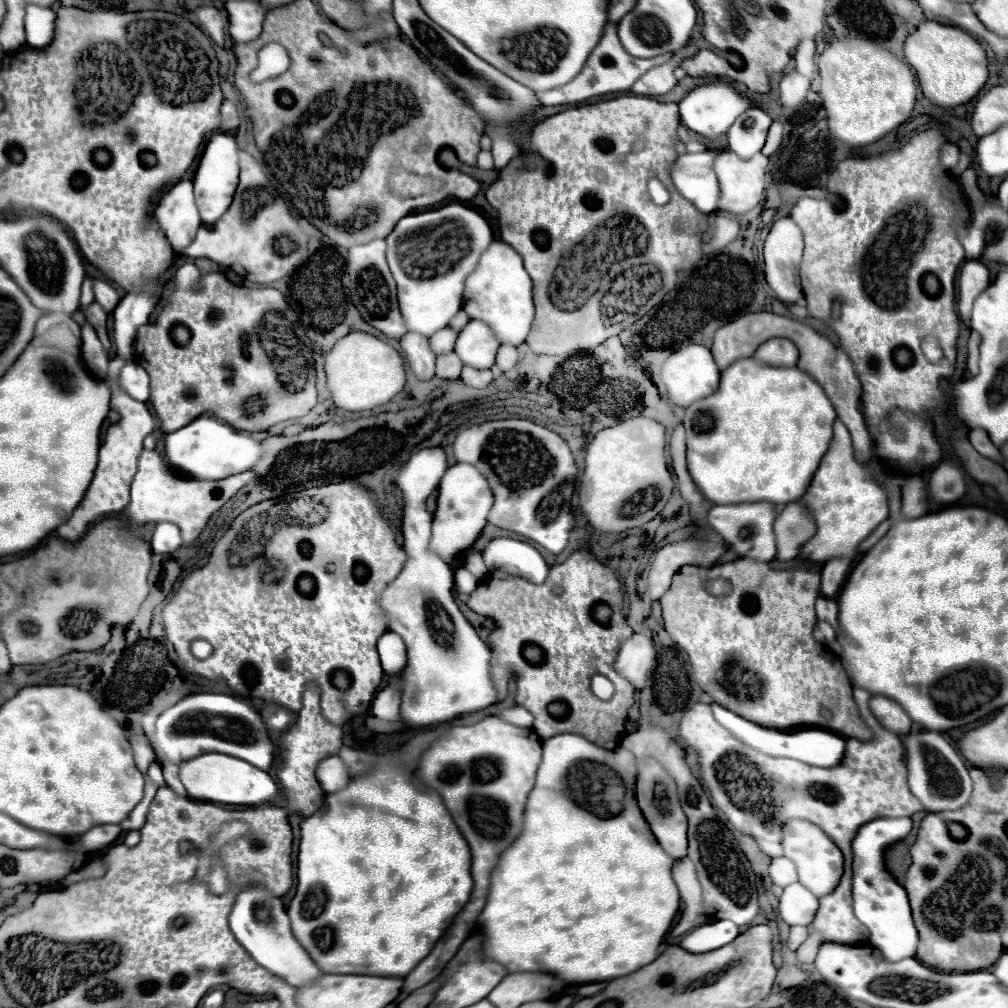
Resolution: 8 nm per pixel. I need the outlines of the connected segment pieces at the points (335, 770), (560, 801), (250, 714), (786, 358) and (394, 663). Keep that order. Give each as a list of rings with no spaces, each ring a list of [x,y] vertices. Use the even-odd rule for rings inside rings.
[[[338,756],[324,758],[318,766],[318,782],[326,794],[338,792],[348,784],[348,768]]]
[[[558,734],[554,738],[544,740],[544,754],[542,754],[542,762],[538,766],[538,774],[536,774],[536,784],[528,796],[526,808],[524,808],[524,824],[522,824],[522,832],[518,834],[516,842],[512,842],[498,858],[498,864],[494,866],[492,874],[490,874],[490,892],[488,892],[488,900],[484,910],[480,912],[480,922],[478,928],[484,934],[484,942],[482,942],[482,954],[486,960],[498,962],[502,964],[508,974],[514,972],[544,972],[544,974],[552,974],[564,982],[570,984],[588,984],[588,982],[604,982],[604,980],[612,980],[612,978],[620,978],[626,976],[630,972],[640,970],[642,966],[650,964],[652,960],[656,960],[660,944],[664,940],[664,936],[668,934],[672,920],[676,916],[678,910],[678,888],[672,880],[672,864],[674,860],[668,858],[668,854],[664,854],[664,850],[660,850],[660,844],[656,842],[656,838],[652,838],[652,830],[648,830],[648,822],[644,822],[644,816],[640,814],[634,790],[636,790],[636,776],[638,776],[638,766],[636,766],[636,758],[632,752],[624,750],[624,748],[616,748],[616,750],[604,750],[596,744],[592,744],[590,740],[582,738],[580,734]],[[578,760],[596,760],[600,764],[610,766],[614,772],[620,772],[620,778],[624,780],[626,786],[626,798],[624,798],[624,810],[614,816],[614,818],[596,818],[594,814],[582,810],[580,806],[574,804],[572,798],[568,798],[568,788],[566,788],[566,774],[568,768],[574,766]]]
[[[190,694],[182,698],[158,716],[152,746],[158,752],[158,758],[166,758],[176,764],[182,760],[192,760],[204,752],[228,754],[266,772],[274,762],[274,744],[262,716],[250,700],[230,694]]]
[[[770,338],[758,346],[752,358],[768,366],[794,366],[798,360],[798,350],[786,338]]]
[[[386,632],[378,640],[378,654],[382,660],[382,668],[388,676],[400,674],[406,666],[406,646],[404,640],[396,632]]]

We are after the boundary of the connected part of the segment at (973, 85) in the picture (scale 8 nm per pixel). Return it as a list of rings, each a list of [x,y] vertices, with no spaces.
[[[924,22],[906,38],[906,62],[916,70],[922,94],[936,106],[956,108],[970,102],[988,80],[988,60],[984,48],[964,30],[938,22]]]

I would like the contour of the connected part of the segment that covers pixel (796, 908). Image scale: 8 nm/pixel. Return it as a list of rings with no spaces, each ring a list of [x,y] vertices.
[[[798,882],[784,888],[778,904],[778,916],[788,926],[808,926],[818,910],[818,898]]]

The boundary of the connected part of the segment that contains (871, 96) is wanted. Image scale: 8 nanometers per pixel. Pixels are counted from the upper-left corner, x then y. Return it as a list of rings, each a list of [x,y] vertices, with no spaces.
[[[842,38],[828,44],[818,58],[820,96],[826,108],[830,136],[852,146],[866,146],[898,128],[910,118],[916,102],[914,72],[888,50],[874,50],[856,40]]]

